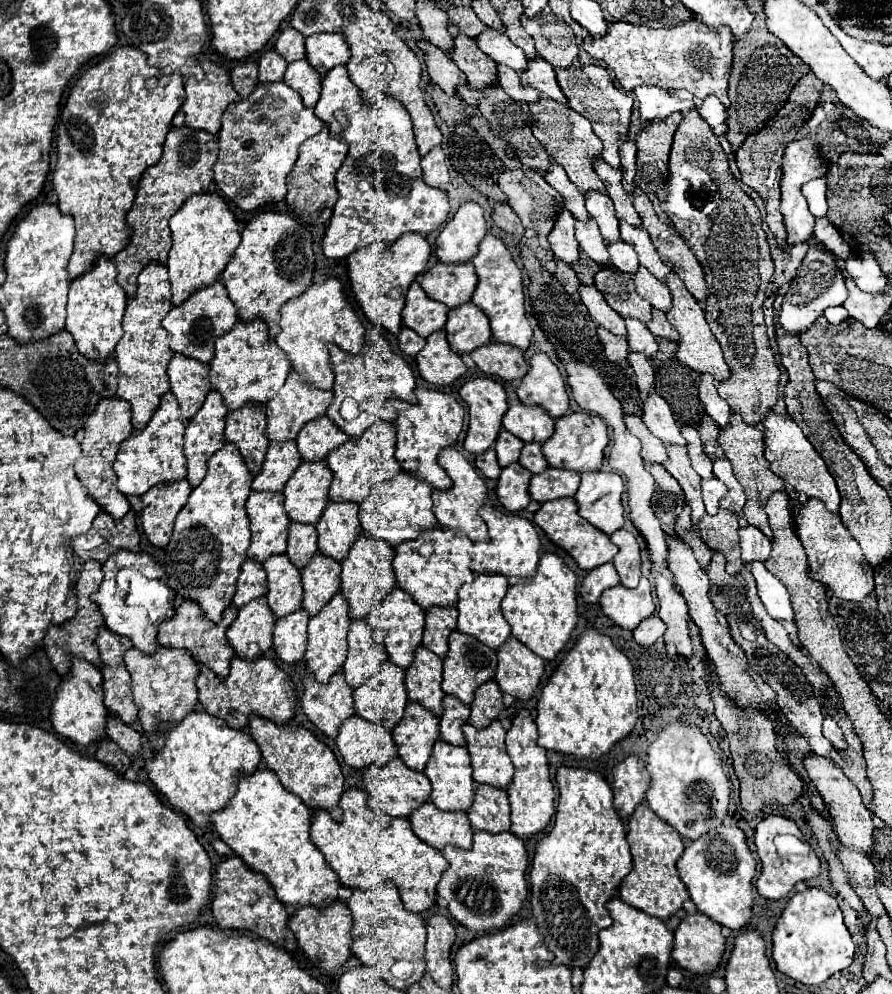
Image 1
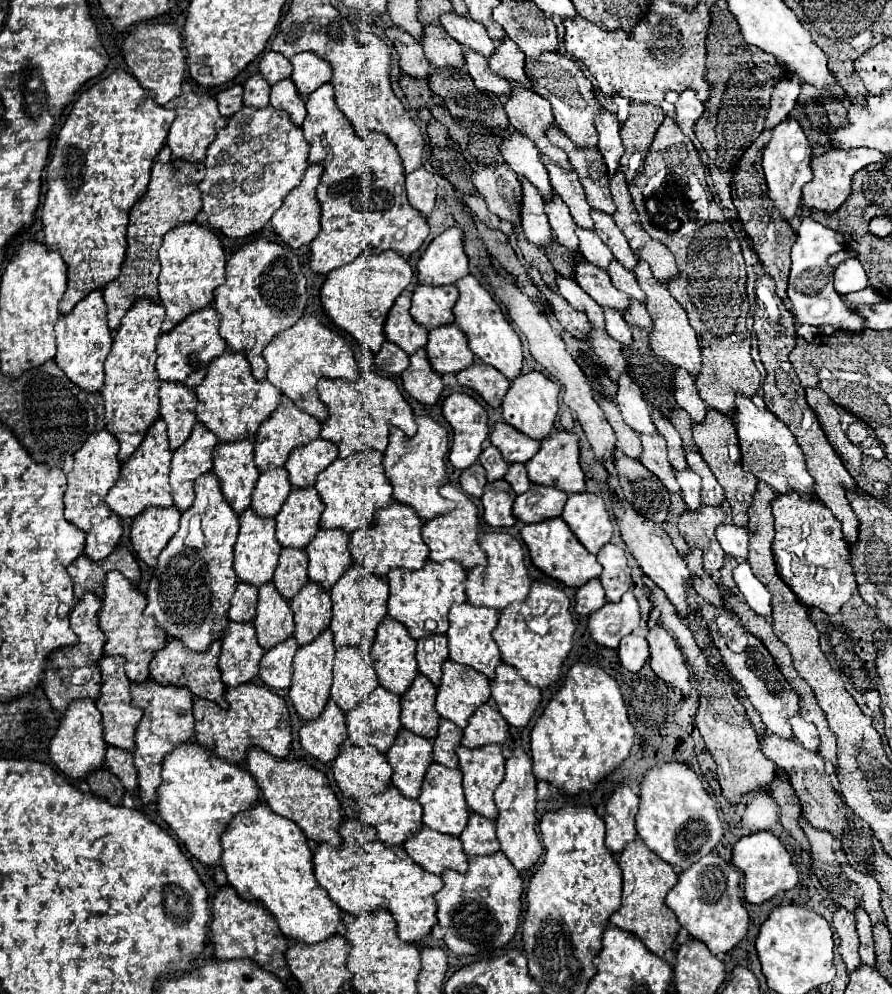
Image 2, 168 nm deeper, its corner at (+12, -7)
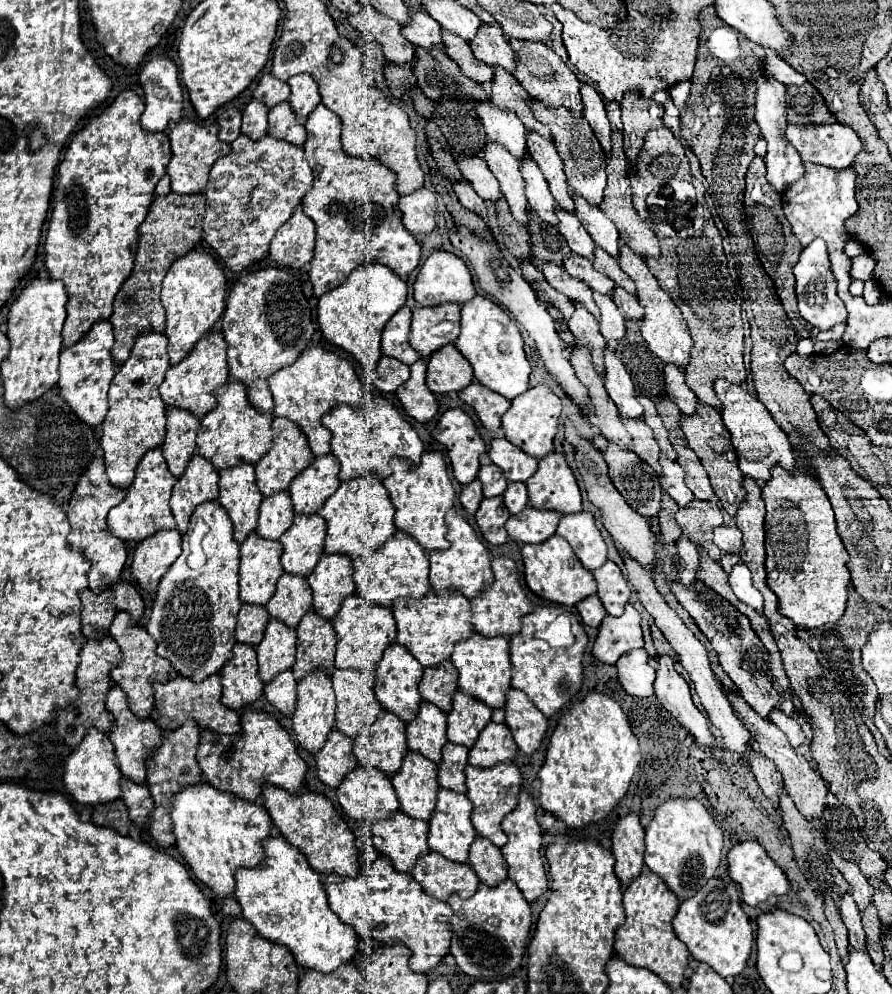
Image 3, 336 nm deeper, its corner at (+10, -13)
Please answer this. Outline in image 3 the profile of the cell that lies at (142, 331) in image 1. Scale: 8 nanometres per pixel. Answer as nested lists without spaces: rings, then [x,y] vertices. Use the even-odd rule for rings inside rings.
[[[142,331],[136,337],[136,343],[130,351],[130,357],[120,365],[114,375],[108,391],[110,409],[102,423],[100,447],[104,449],[106,475],[116,487],[130,487],[134,479],[134,469],[142,455],[164,441],[166,433],[166,405],[160,399],[158,387],[164,381],[164,373],[170,367],[168,363],[168,339],[158,331]]]

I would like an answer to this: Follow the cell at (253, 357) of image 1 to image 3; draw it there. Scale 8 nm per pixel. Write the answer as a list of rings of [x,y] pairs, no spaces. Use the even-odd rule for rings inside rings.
[[[228,381],[216,391],[216,407],[200,419],[198,453],[208,457],[218,469],[238,463],[256,463],[272,443],[272,421],[274,415],[260,413],[252,407],[244,383]]]

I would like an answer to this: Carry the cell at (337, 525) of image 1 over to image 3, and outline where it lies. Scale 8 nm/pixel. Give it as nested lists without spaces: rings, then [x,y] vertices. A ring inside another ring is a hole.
[[[330,553],[322,555],[320,563],[308,575],[308,583],[314,591],[314,611],[324,619],[332,619],[342,599],[354,593],[352,573],[352,559],[348,555]]]

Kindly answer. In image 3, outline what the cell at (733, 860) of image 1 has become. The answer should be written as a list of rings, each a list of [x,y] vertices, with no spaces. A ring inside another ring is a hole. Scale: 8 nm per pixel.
[[[712,877],[708,883],[690,899],[684,899],[678,907],[676,917],[672,919],[674,931],[694,959],[708,963],[718,975],[734,977],[738,975],[750,957],[754,935],[748,923],[746,913],[740,907],[740,895],[734,883],[722,887],[722,881]]]

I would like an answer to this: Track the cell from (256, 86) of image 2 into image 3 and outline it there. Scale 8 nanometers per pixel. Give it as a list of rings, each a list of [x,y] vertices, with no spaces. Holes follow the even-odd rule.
[[[252,99],[244,109],[242,119],[242,133],[250,135],[252,139],[260,139],[268,131],[268,107]]]

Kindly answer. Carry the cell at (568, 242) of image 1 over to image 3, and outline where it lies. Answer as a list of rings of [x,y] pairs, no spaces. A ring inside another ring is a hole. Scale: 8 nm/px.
[[[488,143],[484,151],[484,159],[488,167],[494,171],[494,175],[500,179],[500,187],[504,191],[504,197],[510,205],[510,211],[518,223],[524,227],[528,225],[528,199],[526,199],[526,183],[520,173],[520,163],[516,157],[512,157],[504,147],[498,143]]]

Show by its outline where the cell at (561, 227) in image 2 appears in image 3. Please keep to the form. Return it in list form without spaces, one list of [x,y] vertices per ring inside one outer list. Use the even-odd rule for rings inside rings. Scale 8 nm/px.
[[[524,159],[524,163],[520,163],[522,167],[522,175],[526,181],[526,195],[528,195],[528,205],[532,207],[532,211],[536,211],[540,215],[540,219],[552,223],[554,229],[558,229],[558,217],[556,217],[556,199],[552,199],[552,193],[548,189],[548,183],[542,175],[542,171],[536,167],[536,163],[532,159]]]

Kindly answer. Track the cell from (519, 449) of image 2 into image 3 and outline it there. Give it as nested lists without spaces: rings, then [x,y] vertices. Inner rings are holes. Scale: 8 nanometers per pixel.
[[[506,437],[492,439],[490,459],[504,471],[508,481],[528,481],[538,469],[538,459],[526,455],[522,449],[512,445]]]

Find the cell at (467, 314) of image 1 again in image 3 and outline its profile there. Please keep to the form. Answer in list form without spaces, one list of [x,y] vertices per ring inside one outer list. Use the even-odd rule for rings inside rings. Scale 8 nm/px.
[[[450,343],[440,347],[434,355],[428,357],[428,375],[426,385],[434,393],[460,391],[474,381],[472,367],[468,359]]]

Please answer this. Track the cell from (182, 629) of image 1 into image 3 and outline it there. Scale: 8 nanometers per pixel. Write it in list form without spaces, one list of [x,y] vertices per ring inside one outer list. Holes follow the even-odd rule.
[[[176,673],[166,683],[154,683],[154,699],[156,699],[156,711],[158,711],[156,723],[164,731],[172,731],[178,725],[182,725],[186,719],[196,719],[196,723],[202,729],[210,729],[214,733],[230,733],[230,735],[240,733],[240,715],[238,715],[238,711],[222,705],[220,697],[222,697],[220,673],[214,673],[200,683],[192,681],[190,677],[184,677],[180,673]],[[168,723],[176,723],[176,725],[168,725]]]

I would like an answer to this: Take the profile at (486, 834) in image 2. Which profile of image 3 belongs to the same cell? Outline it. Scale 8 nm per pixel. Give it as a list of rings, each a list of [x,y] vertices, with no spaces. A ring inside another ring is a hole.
[[[476,837],[470,855],[468,855],[468,865],[476,871],[482,883],[486,885],[496,885],[506,877],[506,861],[502,857],[500,847],[492,845],[486,837]]]

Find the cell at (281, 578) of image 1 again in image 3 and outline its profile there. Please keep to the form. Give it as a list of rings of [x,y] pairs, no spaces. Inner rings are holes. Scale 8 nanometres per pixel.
[[[270,619],[264,639],[256,645],[258,675],[266,683],[276,673],[286,671],[294,663],[296,655],[296,631],[278,619]]]

